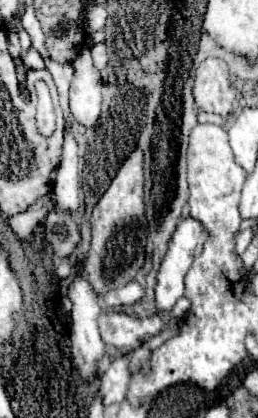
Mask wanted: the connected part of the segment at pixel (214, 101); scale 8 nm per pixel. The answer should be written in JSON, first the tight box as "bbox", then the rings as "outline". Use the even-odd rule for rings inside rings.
{"bbox":[192,58,236,118],"outline":[[[208,58],[198,66],[194,72],[192,96],[200,110],[228,118],[236,98],[236,88],[230,82],[228,64],[222,58]]]}

